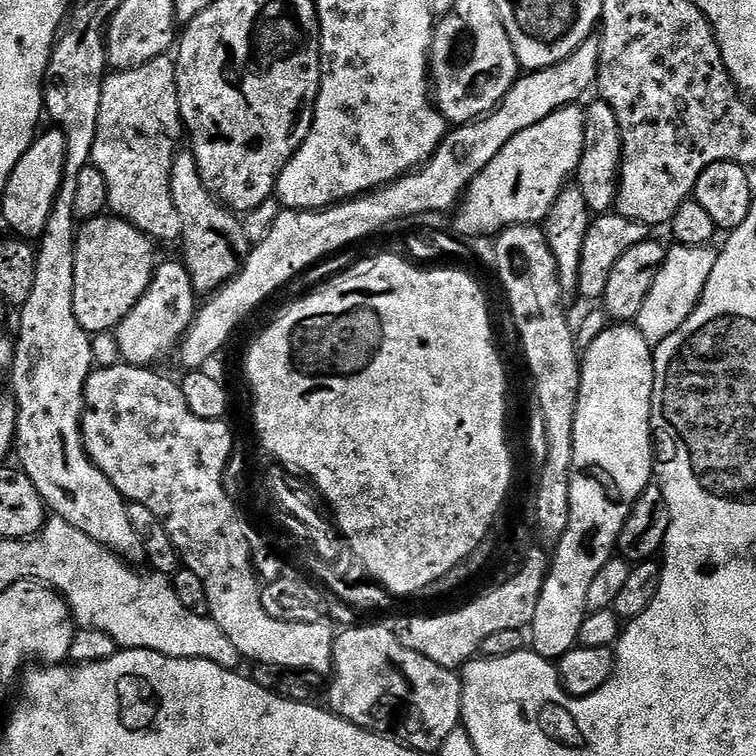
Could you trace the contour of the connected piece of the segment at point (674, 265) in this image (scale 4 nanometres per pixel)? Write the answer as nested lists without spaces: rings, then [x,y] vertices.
[[[676,244],[665,251],[654,286],[650,286],[650,294],[646,294],[646,302],[642,302],[642,310],[638,310],[634,321],[634,327],[648,344],[655,346],[662,343],[682,326],[682,322],[686,322],[686,318],[690,318],[706,290],[706,282],[710,282],[710,270],[714,270],[717,255],[717,249],[712,246],[691,248]]]

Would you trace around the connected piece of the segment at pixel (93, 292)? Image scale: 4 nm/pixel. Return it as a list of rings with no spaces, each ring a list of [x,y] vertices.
[[[96,216],[79,225],[74,250],[74,318],[78,318],[78,326],[82,326],[82,330],[90,334],[111,333],[122,322],[122,318],[126,318],[126,314],[138,306],[138,298],[146,294],[152,276],[156,273],[158,257],[155,247],[157,245],[152,237],[130,226],[130,222],[121,220],[119,216]]]

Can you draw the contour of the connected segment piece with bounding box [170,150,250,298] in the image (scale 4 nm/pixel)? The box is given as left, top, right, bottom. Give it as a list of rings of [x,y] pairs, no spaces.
[[[190,150],[177,151],[170,170],[170,194],[178,214],[182,214],[180,240],[184,244],[183,266],[190,274],[197,297],[207,298],[240,272],[250,251],[244,225],[241,217],[226,207],[208,189],[206,182],[202,182],[198,162]]]

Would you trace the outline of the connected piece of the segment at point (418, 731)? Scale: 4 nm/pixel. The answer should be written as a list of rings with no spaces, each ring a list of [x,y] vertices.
[[[368,624],[365,628],[348,628],[337,635],[334,642],[334,658],[328,684],[327,707],[335,716],[346,722],[364,728],[367,732],[377,732],[407,744],[417,754],[439,753],[442,742],[450,735],[450,730],[461,727],[462,690],[460,676],[453,669],[438,666],[414,650],[406,650],[391,627]]]

